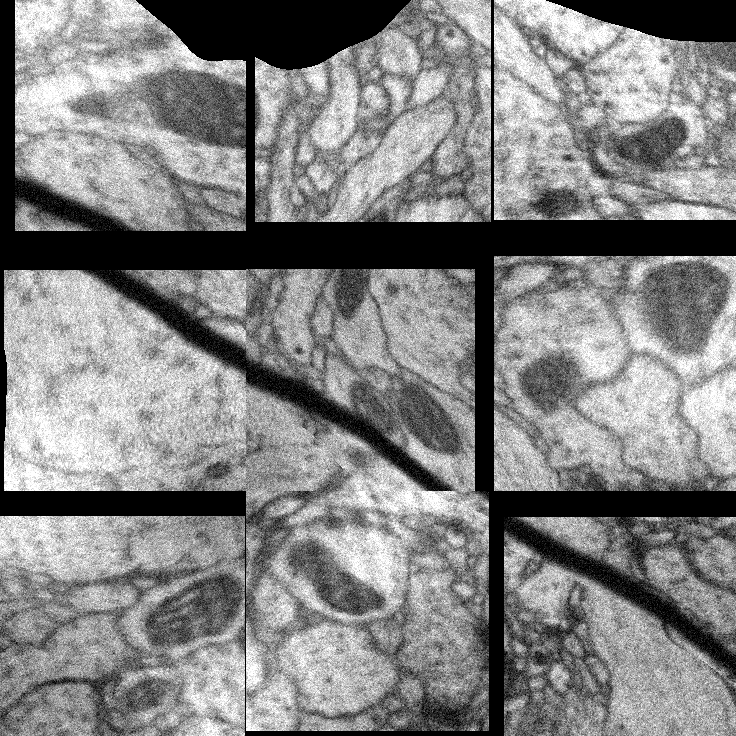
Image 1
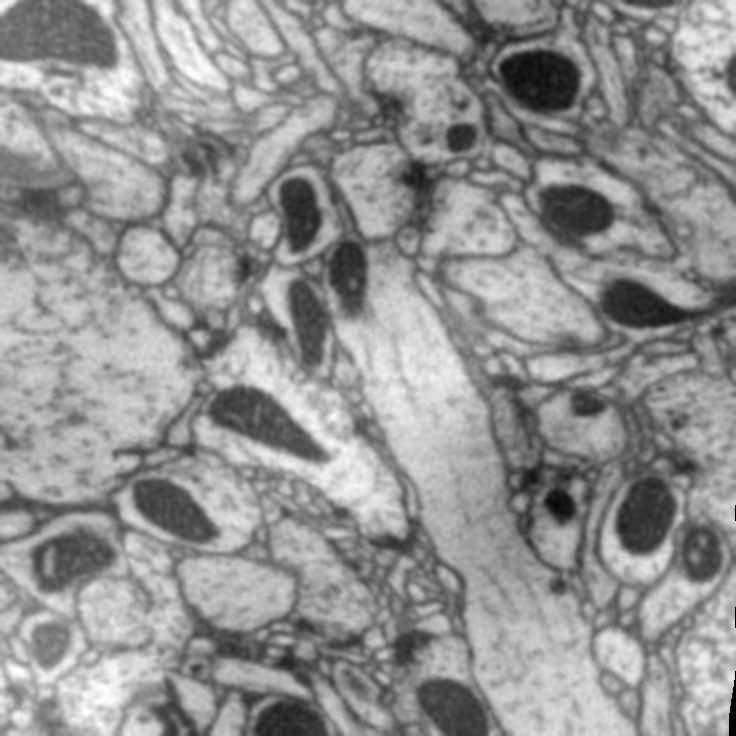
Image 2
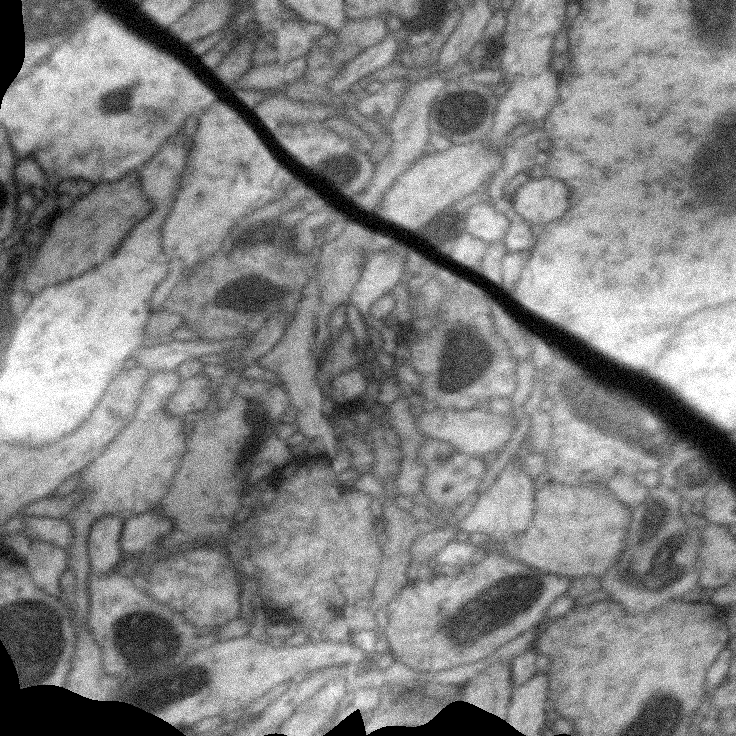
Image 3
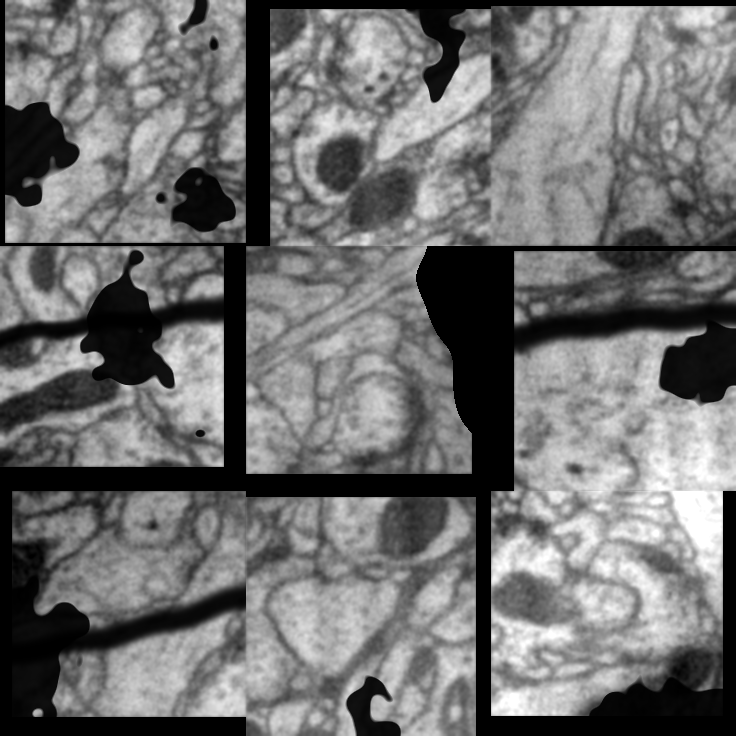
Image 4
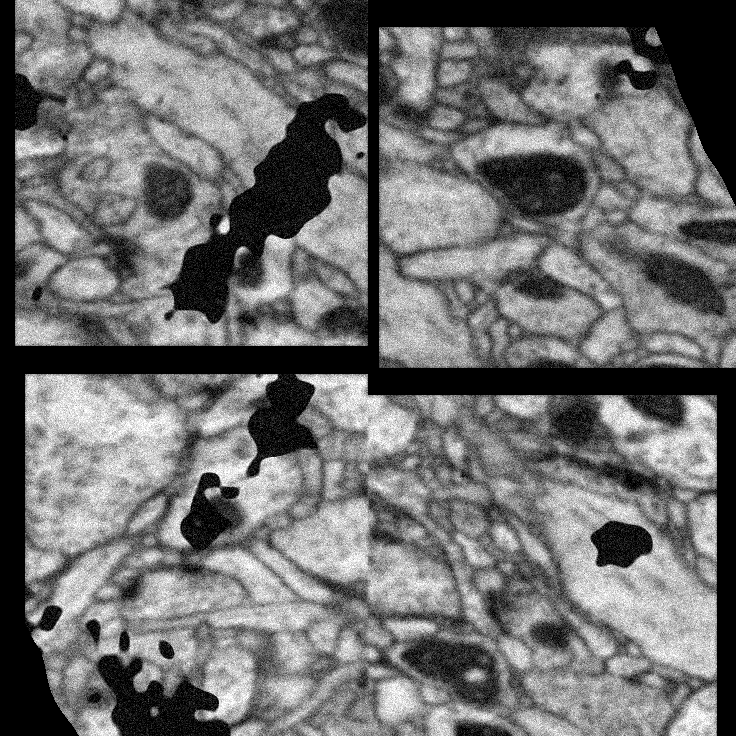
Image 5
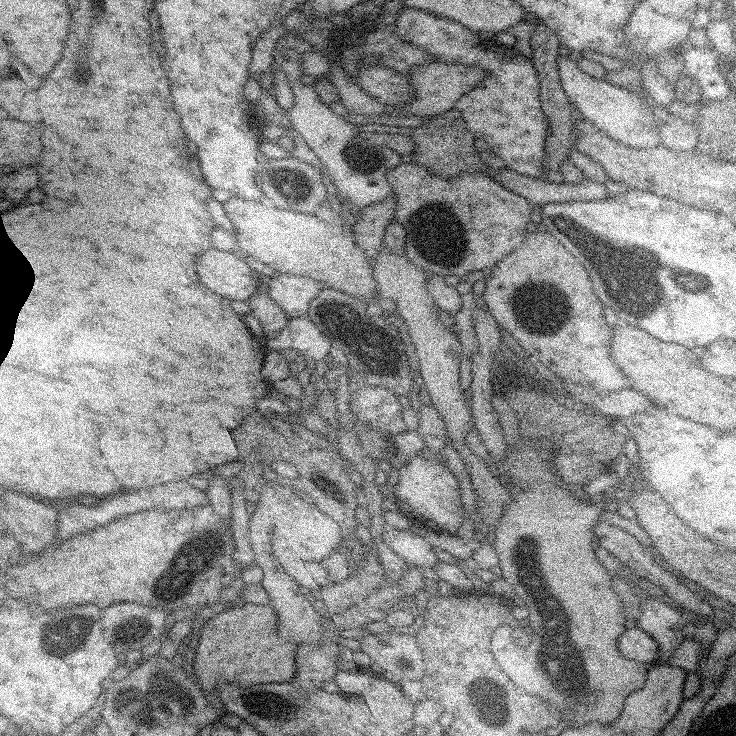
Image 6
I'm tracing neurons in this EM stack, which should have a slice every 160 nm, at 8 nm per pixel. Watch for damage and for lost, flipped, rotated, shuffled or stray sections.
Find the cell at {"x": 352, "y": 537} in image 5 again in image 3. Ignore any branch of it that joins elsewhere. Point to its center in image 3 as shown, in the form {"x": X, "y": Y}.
{"x": 577, "y": 531}

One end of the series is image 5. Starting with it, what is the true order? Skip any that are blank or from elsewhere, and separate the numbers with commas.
5, 4, 2, 1, 6, 3

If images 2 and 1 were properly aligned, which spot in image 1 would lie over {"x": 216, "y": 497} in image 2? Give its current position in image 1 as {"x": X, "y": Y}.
{"x": 364, "y": 549}

